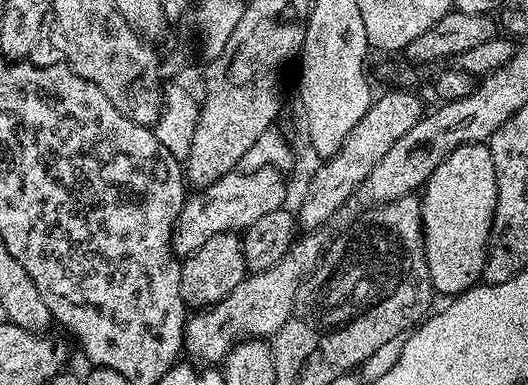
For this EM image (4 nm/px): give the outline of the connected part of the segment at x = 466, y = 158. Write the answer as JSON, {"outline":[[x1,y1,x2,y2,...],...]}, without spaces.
{"outline":[[470,142,467,146,456,148,434,169,432,176,426,181,420,194,422,232,426,235,428,272,439,295,457,296,479,285,480,275,486,263,486,247,490,244,490,229,494,223,497,191,492,152,489,145,480,142]]}

